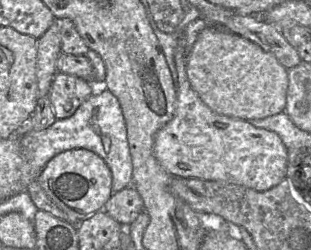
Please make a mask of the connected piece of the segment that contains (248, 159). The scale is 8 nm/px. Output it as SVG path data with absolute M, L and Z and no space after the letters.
M180 36L178 39L178 44L175 49L174 62L177 71L177 94L176 94L176 102L175 102L175 112L172 119L167 122L156 134L154 140L154 155L157 161L161 164L161 166L167 171L171 176L179 176L179 177L194 177L203 180L213 180L213 181L224 181L230 182L233 184L245 186L256 191L267 191L274 186L278 185L283 181L283 179L287 176L288 169L288 150L283 143L282 139L279 137L277 133L274 131L257 128L250 124L249 121L232 118L225 115L218 114L211 110L198 96L198 94L193 90L191 84L187 78L186 74L186 64L187 64L187 53L186 53L186 40L184 36Z

